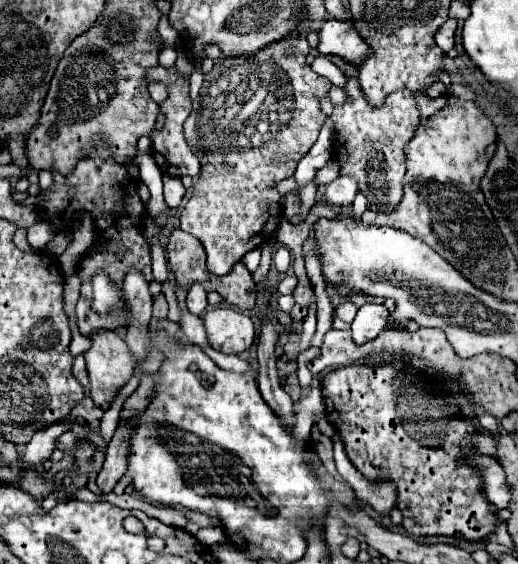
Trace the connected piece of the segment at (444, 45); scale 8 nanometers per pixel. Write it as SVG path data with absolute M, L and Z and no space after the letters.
M450 17L450 19L442 25L442 29L438 29L438 33L434 35L434 37L436 37L436 45L438 45L440 49L444 49L444 51L452 49L452 47L454 47L454 31L456 31L456 19Z

